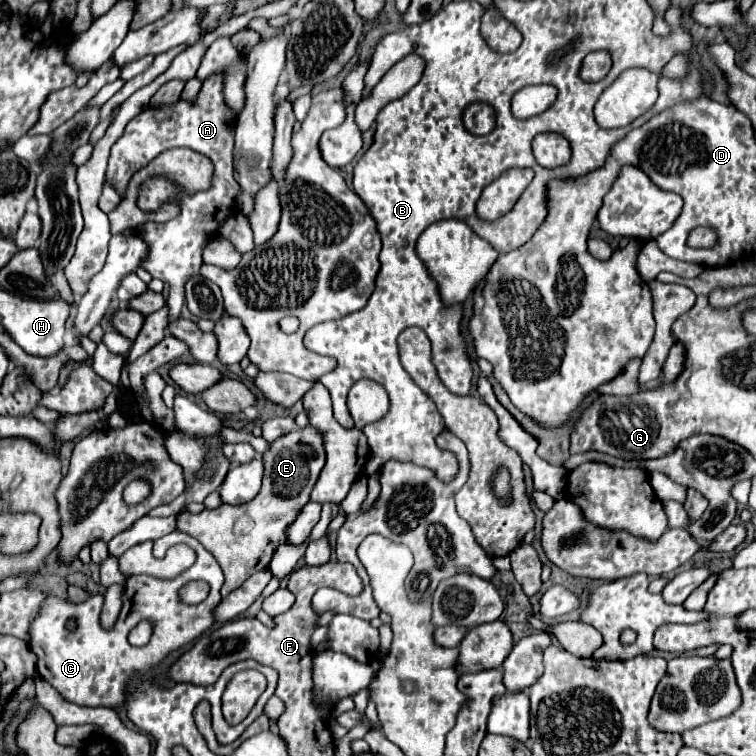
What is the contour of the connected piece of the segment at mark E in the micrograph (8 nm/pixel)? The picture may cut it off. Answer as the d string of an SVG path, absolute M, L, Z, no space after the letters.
M304 427L290 431L272 443L262 455L266 459L266 473L260 493L242 505L220 505L218 509L204 509L198 515L178 515L178 529L196 537L218 561L226 577L222 595L238 589L254 571L266 569L280 543L286 543L286 525L310 501L310 491L326 463L324 437L318 429Z

